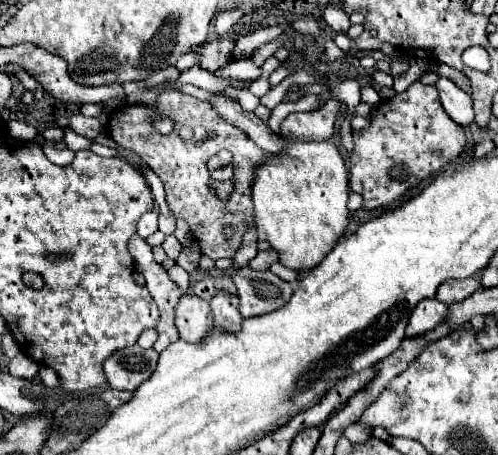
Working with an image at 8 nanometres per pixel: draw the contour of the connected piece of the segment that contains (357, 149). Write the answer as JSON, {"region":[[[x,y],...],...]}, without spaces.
{"region":[[[416,81],[404,93],[382,99],[374,111],[366,129],[352,131],[354,151],[350,155],[348,183],[354,193],[362,195],[364,209],[388,207],[422,179],[456,159],[466,145],[462,127],[446,115],[434,85]]]}

